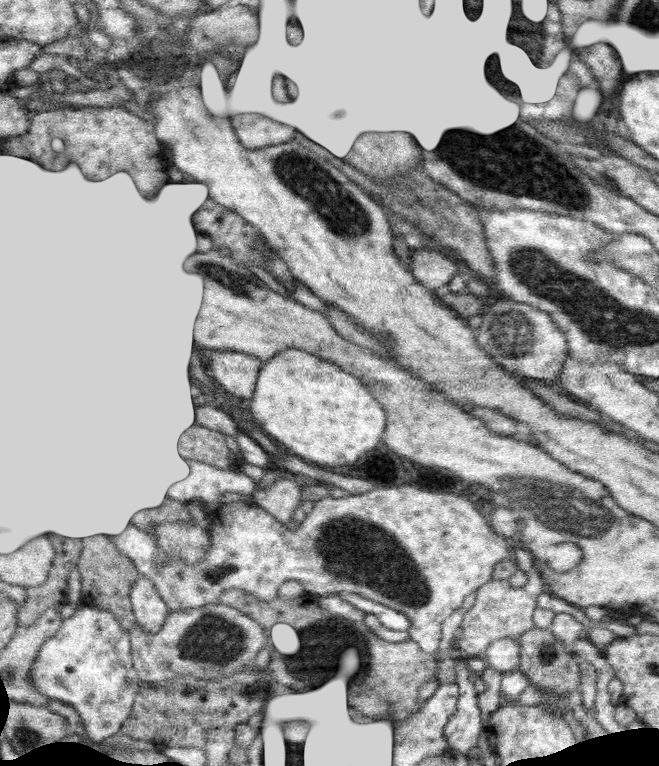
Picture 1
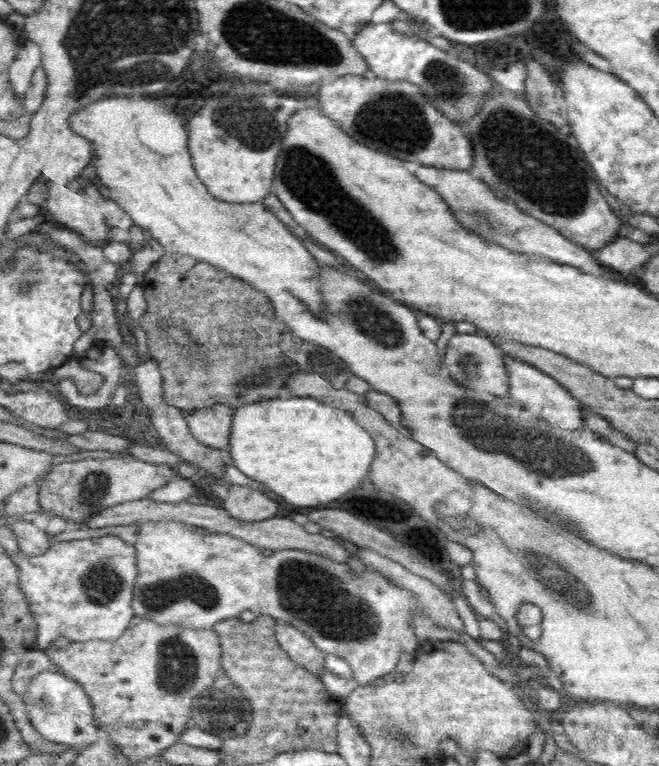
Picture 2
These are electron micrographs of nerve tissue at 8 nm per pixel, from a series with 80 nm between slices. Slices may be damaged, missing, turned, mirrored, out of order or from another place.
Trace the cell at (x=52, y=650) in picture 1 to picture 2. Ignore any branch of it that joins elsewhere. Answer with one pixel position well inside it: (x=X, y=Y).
(x=57, y=708)

